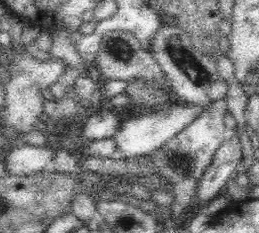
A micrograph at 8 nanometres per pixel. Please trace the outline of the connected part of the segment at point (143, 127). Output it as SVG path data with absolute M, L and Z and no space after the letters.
M175 98L175 101L170 104L170 106L166 106L164 110L154 110L154 112L150 112L150 114L140 114L140 116L132 117L130 120L126 120L122 122L120 128L114 134L113 139L116 141L116 158L120 158L122 160L128 160L132 157L141 157L148 154L150 151L157 149L159 146L162 146L167 140L170 140L175 134L178 134L185 126L188 126L192 121L194 121L199 115L208 108L211 108L213 104L210 106L199 106L199 104L188 104L179 101Z

